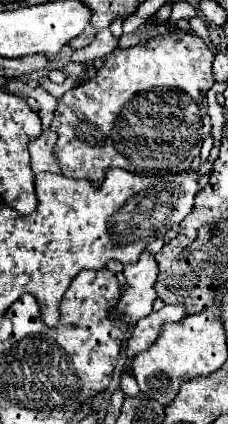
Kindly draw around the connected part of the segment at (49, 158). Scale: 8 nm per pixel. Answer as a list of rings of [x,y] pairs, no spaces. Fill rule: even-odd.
[[[48,129],[46,133],[42,133],[38,139],[30,143],[30,157],[32,157],[34,173],[42,173],[42,171],[60,173],[58,161],[54,157],[54,143],[56,143],[56,133],[52,129]]]

